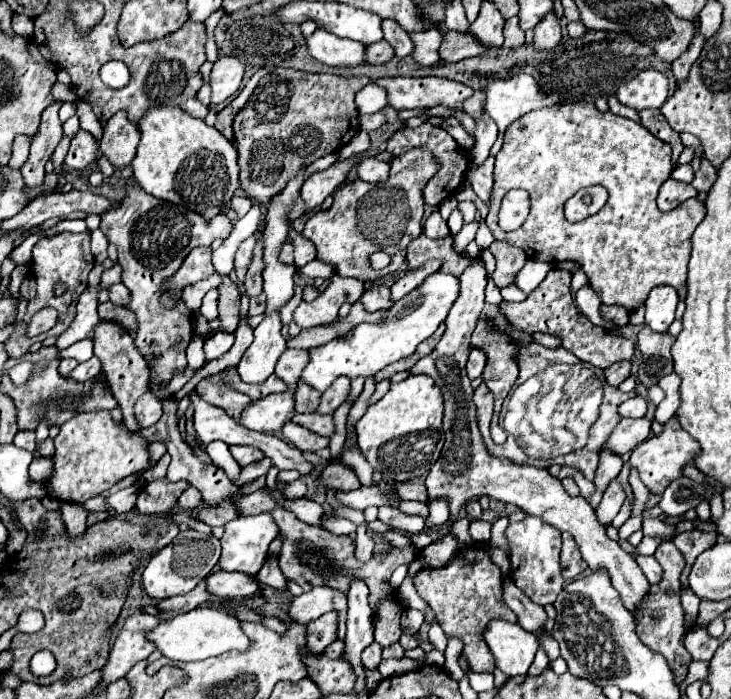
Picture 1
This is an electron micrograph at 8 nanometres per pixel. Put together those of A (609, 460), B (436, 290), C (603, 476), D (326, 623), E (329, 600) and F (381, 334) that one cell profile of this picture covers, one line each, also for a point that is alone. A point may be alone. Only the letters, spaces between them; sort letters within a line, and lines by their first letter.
A C
B F
D
E

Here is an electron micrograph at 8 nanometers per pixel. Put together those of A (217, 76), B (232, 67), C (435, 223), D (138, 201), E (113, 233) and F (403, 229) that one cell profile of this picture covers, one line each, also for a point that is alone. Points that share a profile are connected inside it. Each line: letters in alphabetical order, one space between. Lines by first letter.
A B
C
D E
F

